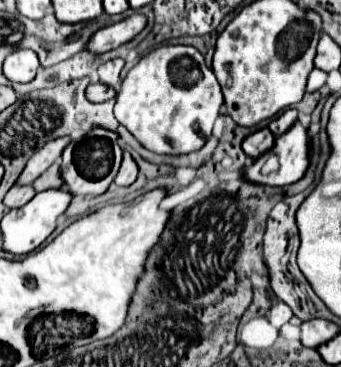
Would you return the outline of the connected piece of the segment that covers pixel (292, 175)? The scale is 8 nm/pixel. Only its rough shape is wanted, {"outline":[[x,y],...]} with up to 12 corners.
{"outline":[[297,120],[277,136],[277,174],[261,174],[269,154],[245,170],[245,178],[267,186],[301,180],[311,162],[307,128]]}

